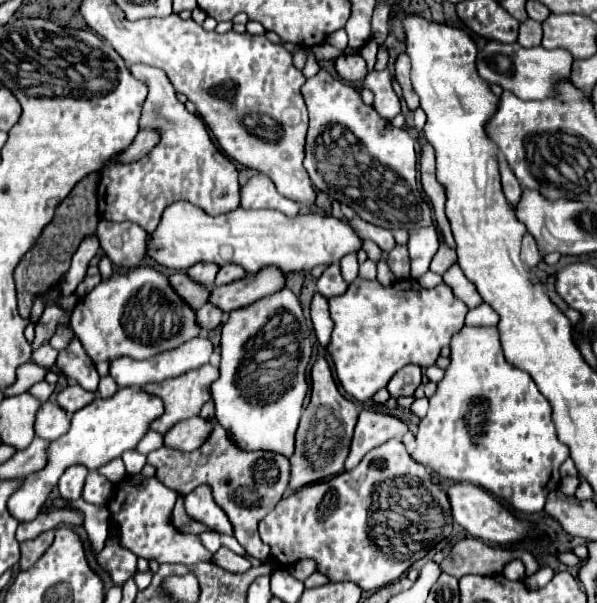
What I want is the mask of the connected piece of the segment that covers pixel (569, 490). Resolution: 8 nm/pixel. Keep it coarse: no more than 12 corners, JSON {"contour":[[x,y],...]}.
{"contour":[[580,477],[560,480],[559,490],[566,496],[574,496]]}

